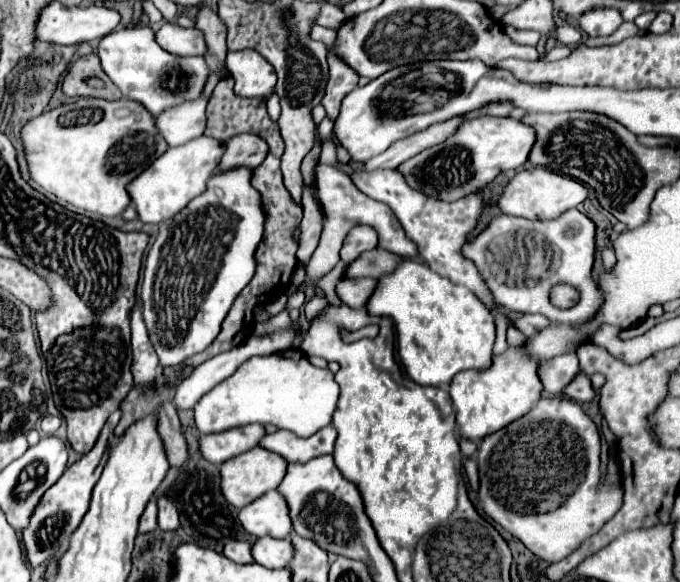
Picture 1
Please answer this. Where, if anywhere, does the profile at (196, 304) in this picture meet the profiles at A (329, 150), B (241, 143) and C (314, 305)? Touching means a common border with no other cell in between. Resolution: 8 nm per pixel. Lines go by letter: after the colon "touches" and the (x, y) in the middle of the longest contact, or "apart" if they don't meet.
A: apart
B: touches (235, 166)
C: apart

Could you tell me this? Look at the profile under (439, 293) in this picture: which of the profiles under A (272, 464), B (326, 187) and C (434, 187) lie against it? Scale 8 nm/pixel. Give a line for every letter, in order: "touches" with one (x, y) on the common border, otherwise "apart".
A: apart
B: touches (411, 258)
C: apart

